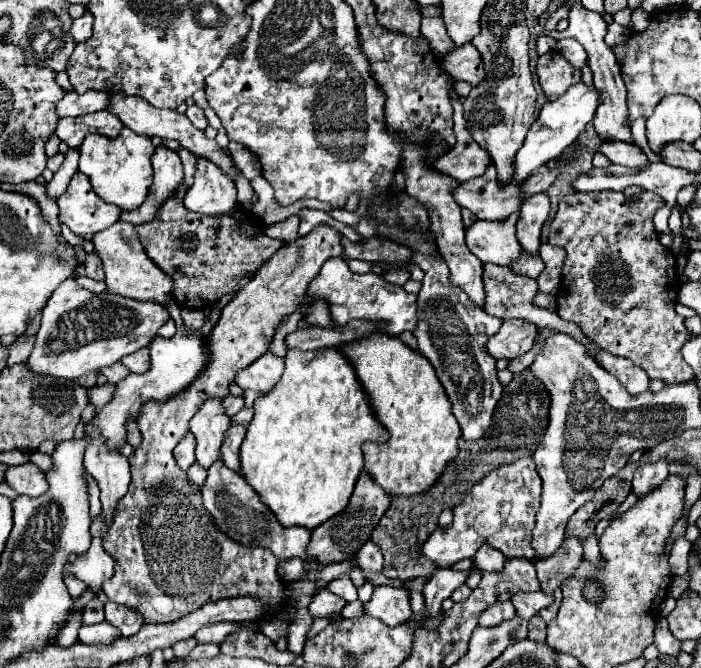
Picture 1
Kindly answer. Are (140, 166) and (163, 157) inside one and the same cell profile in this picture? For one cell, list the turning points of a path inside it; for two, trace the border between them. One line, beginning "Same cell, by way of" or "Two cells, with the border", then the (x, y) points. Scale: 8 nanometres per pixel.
Two cells, with the border (122, 211), (139, 209), (148, 198), (154, 180), (154, 168), (151, 158), (155, 148)

